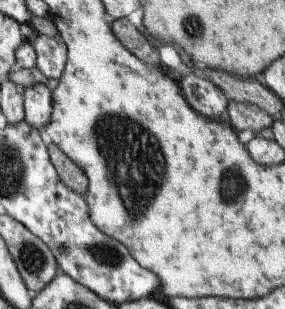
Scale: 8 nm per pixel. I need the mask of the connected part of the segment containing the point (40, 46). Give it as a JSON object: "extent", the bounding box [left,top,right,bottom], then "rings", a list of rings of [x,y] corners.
{"extent":[26,32,67,78],"rings":[[[38,32],[26,41],[36,50],[37,68],[46,77],[59,78],[67,60],[67,47],[62,39],[56,41]]]}

